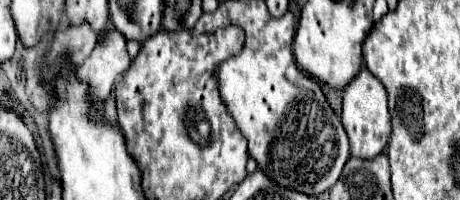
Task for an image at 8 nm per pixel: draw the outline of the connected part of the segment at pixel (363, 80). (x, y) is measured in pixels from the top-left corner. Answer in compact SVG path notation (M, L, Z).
M366 68L344 88L342 94L342 124L350 140L350 156L354 158L376 158L388 144L390 138L390 114L386 106L386 90L378 78Z

